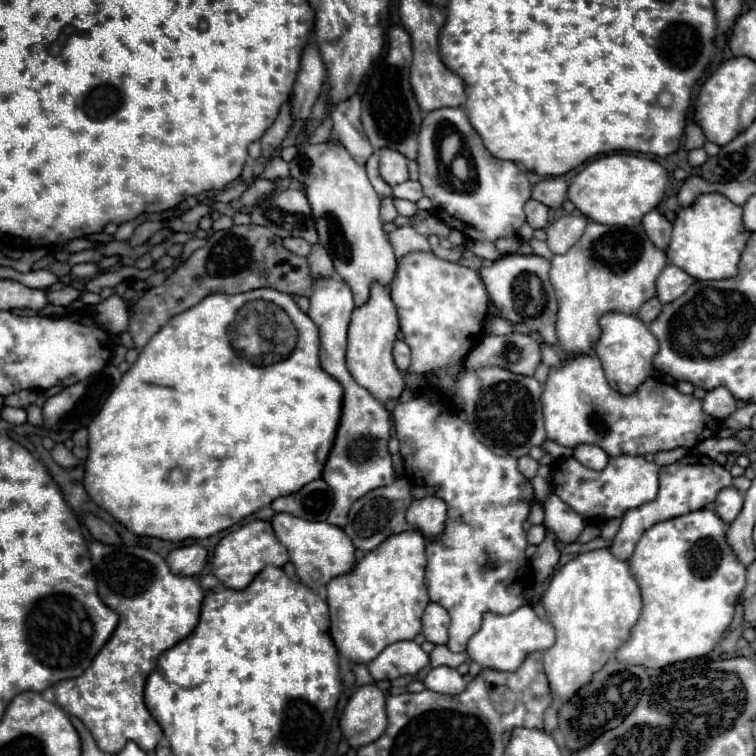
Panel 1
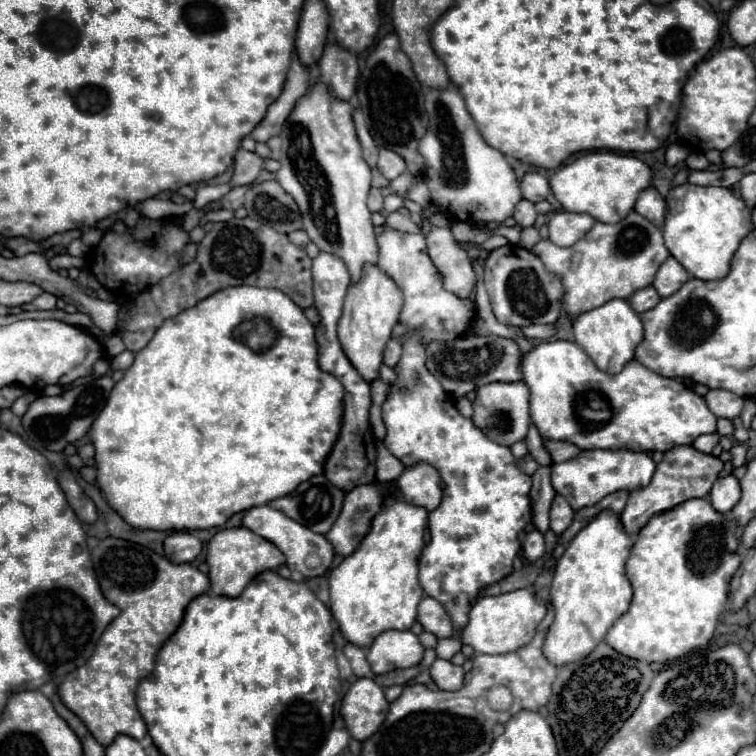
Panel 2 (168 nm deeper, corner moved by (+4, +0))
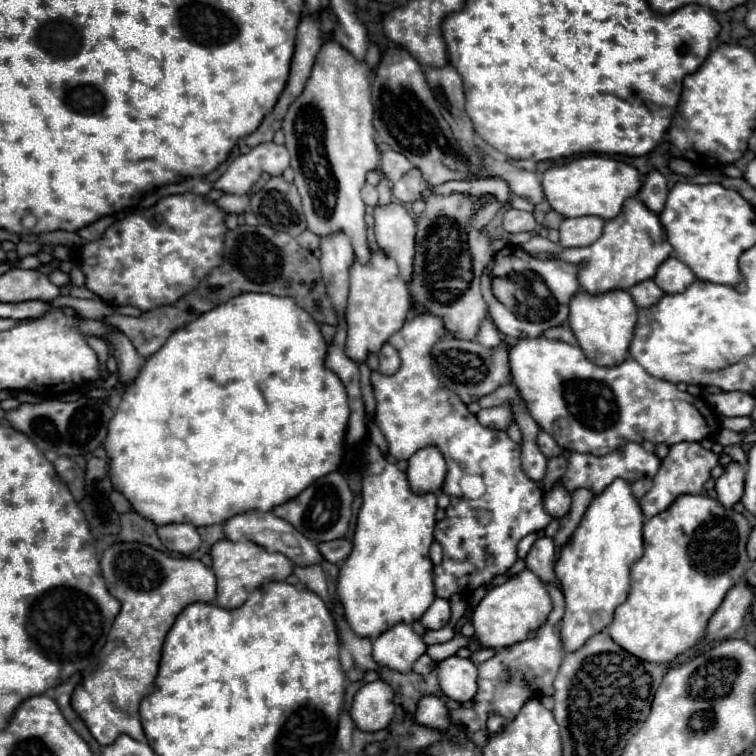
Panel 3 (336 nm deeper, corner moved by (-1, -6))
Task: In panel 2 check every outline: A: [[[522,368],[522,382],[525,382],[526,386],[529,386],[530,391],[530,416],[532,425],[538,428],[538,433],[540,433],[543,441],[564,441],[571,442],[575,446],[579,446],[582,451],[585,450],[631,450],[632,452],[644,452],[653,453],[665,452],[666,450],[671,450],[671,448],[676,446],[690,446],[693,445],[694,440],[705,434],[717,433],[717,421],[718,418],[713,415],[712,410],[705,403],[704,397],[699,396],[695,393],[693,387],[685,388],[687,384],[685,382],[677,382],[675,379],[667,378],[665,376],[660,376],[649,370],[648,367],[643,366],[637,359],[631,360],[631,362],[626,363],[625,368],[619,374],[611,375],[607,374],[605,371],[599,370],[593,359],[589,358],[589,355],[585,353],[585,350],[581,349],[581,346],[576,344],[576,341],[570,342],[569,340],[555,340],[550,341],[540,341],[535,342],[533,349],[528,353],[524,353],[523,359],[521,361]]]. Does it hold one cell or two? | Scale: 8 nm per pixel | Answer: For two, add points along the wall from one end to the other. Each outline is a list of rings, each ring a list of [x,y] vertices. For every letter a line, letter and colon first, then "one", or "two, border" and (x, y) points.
A: one

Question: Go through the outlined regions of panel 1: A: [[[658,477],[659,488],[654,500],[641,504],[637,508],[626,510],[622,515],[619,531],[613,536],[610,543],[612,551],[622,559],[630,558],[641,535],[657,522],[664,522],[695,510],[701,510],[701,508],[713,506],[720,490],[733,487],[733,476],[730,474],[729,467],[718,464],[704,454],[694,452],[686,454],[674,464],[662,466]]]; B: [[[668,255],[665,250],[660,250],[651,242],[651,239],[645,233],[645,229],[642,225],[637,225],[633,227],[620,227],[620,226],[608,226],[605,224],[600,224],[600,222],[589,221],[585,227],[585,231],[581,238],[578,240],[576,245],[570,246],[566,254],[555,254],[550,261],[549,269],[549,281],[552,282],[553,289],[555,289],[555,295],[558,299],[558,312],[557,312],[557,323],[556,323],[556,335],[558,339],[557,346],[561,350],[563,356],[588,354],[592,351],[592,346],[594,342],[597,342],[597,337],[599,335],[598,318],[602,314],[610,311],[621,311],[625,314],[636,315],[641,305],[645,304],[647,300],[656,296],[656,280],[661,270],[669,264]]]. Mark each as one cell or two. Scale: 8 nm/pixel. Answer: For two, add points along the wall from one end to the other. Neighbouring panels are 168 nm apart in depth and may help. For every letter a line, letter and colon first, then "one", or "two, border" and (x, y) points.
A: one
B: one

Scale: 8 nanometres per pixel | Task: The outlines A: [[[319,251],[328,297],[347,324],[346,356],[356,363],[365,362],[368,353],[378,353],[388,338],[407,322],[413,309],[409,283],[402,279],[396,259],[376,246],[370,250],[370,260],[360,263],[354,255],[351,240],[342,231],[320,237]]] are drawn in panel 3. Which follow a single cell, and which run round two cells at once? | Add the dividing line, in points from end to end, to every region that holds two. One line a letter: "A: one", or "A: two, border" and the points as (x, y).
A: two, border (354, 256), (348, 270), (348, 295), (343, 315)

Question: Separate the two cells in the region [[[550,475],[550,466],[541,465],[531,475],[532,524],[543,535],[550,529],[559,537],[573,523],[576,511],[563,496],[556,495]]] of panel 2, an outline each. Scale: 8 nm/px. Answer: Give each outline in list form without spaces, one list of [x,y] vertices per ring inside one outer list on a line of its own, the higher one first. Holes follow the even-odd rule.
[[[541,466],[531,475],[529,492],[532,507],[532,524],[543,535],[550,529],[550,509],[555,499],[555,489],[551,483],[550,466]]]
[[[555,495],[550,509],[550,530],[559,537],[573,523],[576,511],[569,506],[563,496]]]

